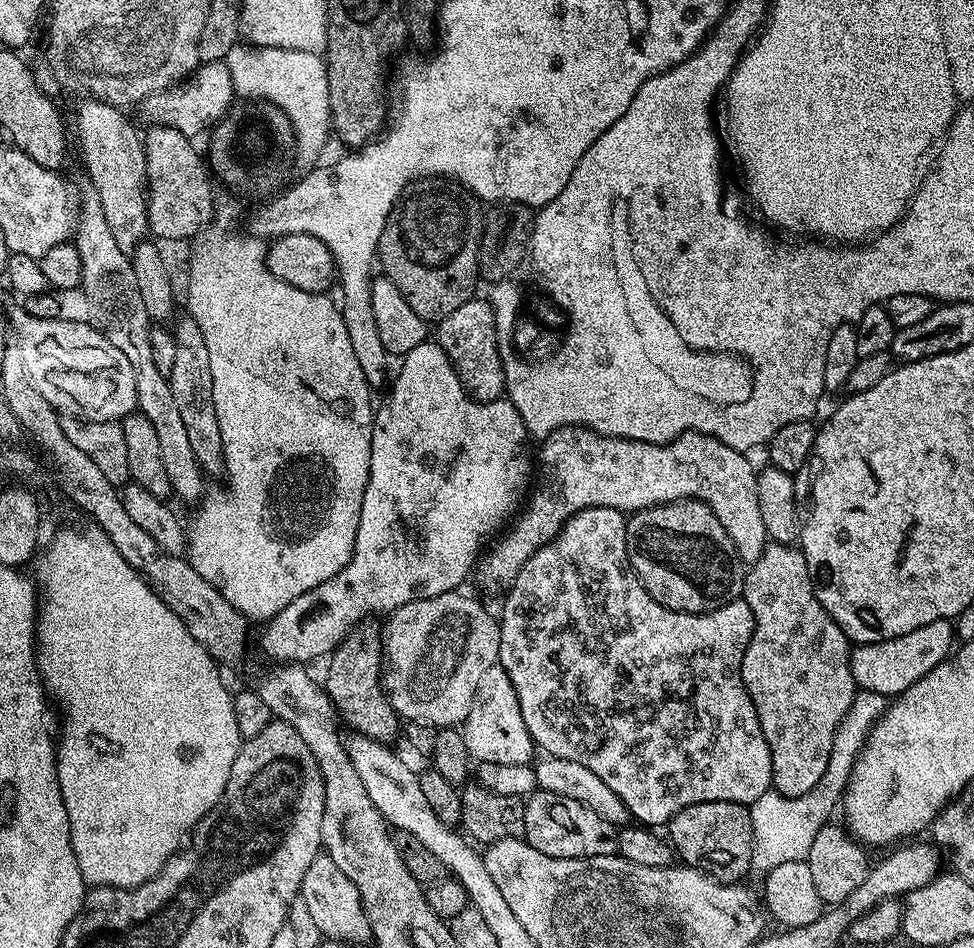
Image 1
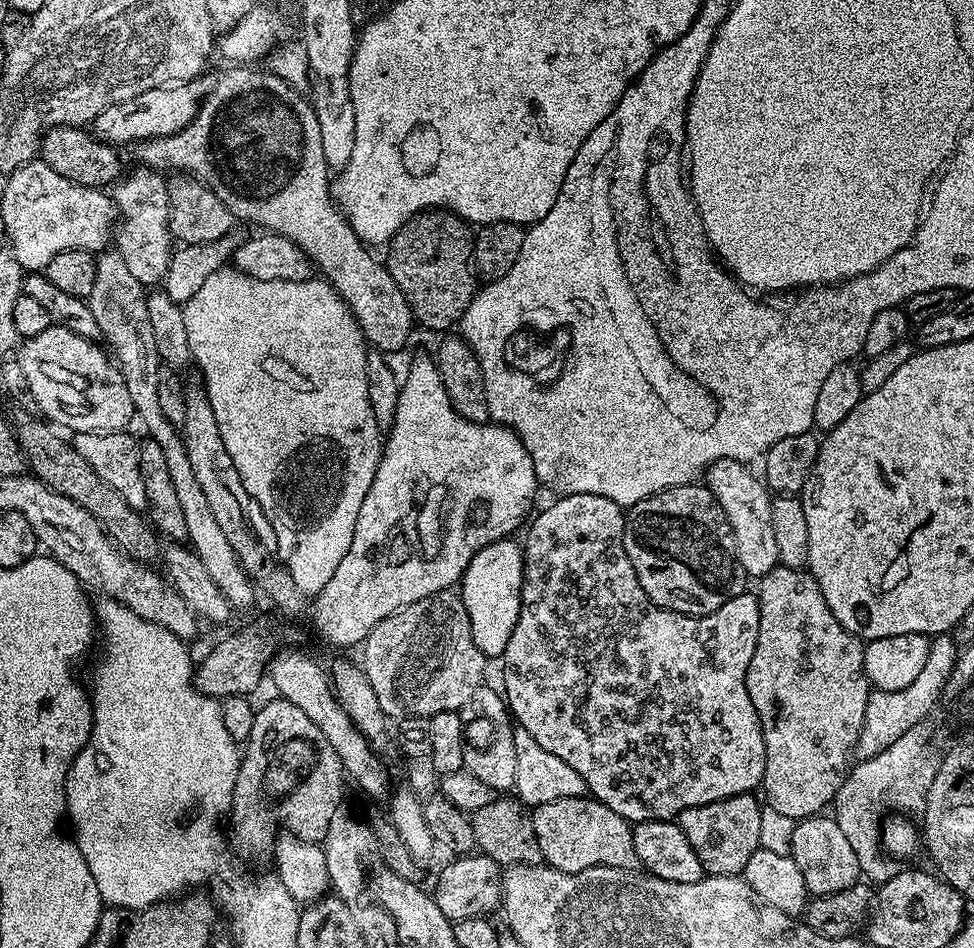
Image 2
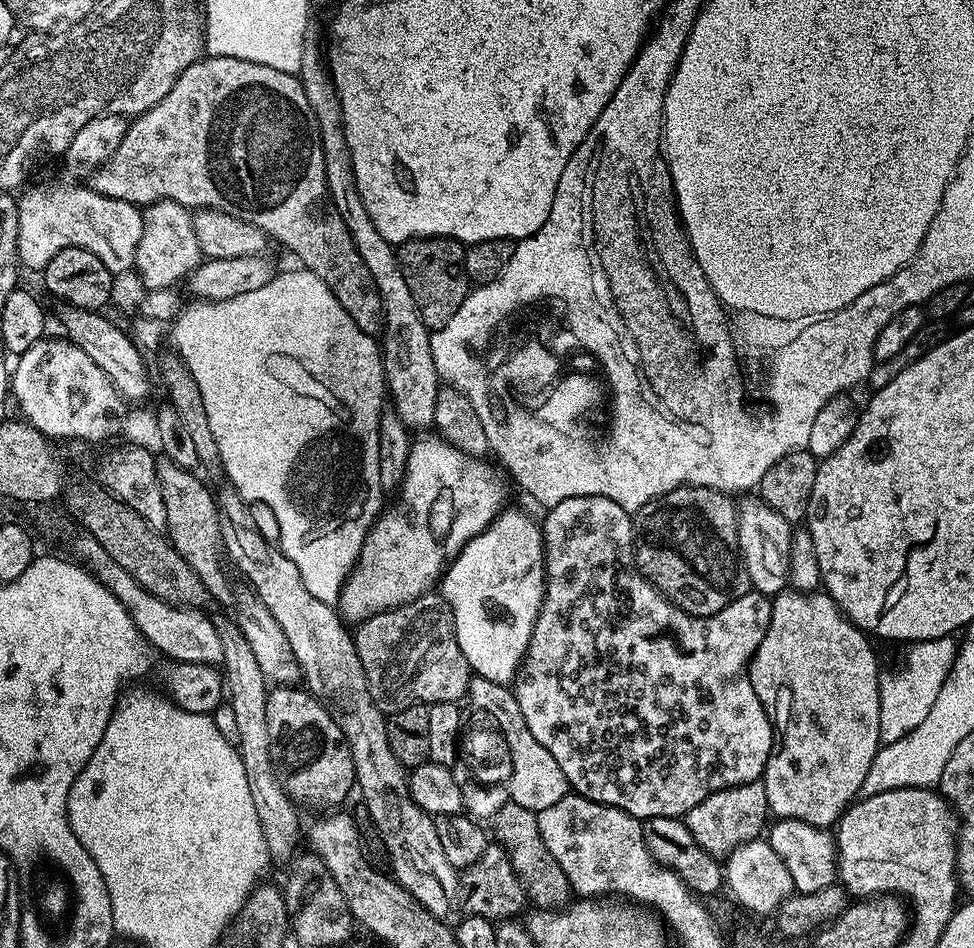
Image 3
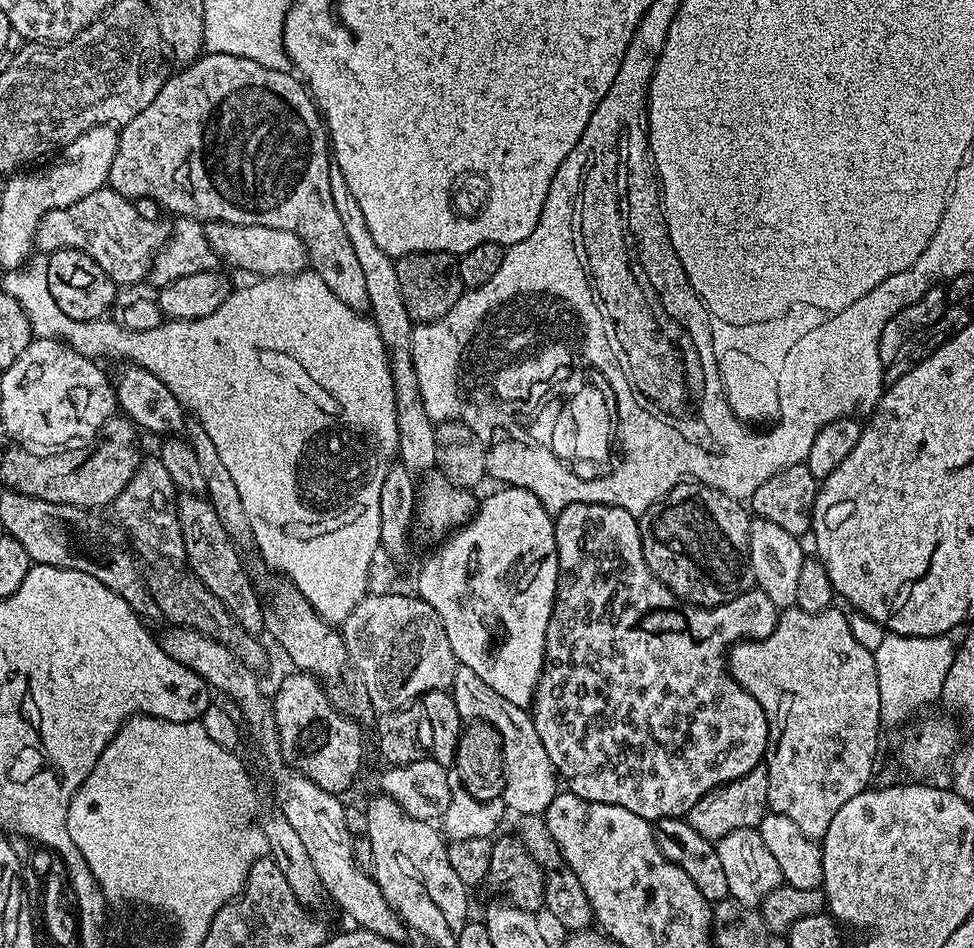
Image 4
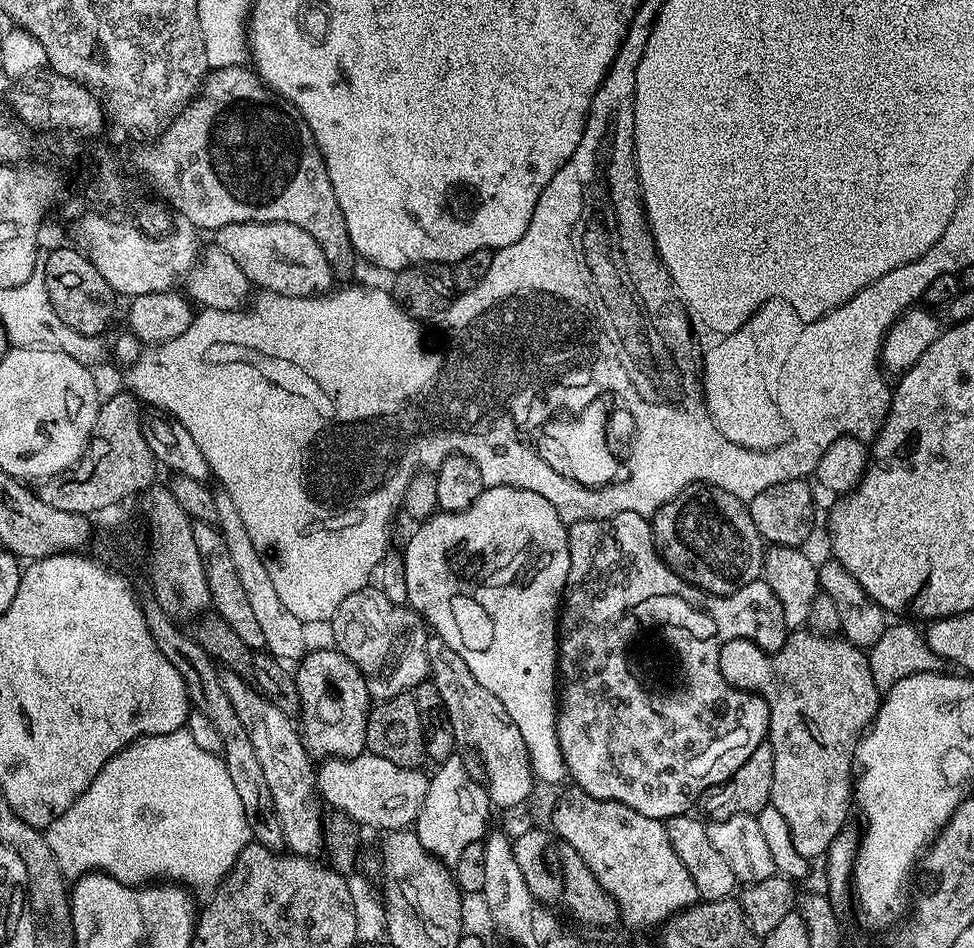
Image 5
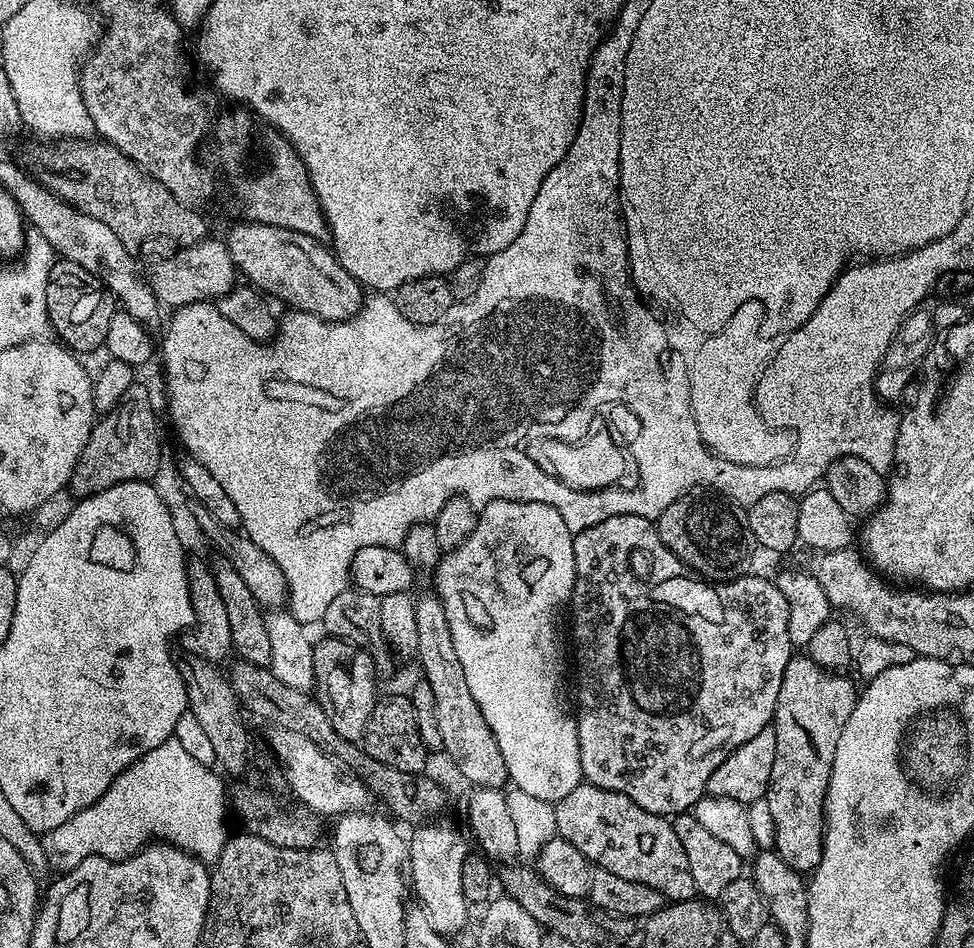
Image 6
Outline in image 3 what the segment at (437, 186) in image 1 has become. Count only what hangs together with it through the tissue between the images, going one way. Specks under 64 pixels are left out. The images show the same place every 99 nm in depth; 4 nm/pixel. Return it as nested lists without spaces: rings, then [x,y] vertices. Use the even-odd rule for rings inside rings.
[[[413,238],[399,245],[402,278],[406,278],[406,286],[410,286],[410,294],[414,294],[414,302],[420,308],[422,322],[430,330],[446,326],[469,294],[470,281],[464,271],[465,251],[460,241],[447,238]]]

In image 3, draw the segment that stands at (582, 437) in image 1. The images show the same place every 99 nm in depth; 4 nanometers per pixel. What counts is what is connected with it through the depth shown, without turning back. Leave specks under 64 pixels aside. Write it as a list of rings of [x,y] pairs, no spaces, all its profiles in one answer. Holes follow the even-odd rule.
[[[748,494],[743,499],[739,501],[736,518],[740,559],[746,566],[746,574],[750,574],[753,589],[771,598],[789,587],[788,555],[794,528],[789,520],[782,518],[782,514],[774,514],[774,510],[770,510],[759,495]]]

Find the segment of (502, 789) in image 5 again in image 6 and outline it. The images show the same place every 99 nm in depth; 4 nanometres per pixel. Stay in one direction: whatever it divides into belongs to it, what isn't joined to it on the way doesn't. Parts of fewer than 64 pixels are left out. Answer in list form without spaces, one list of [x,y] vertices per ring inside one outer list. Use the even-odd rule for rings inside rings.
[[[435,595],[419,597],[416,600],[414,618],[418,618],[418,646],[416,656],[420,660],[422,678],[430,682],[430,690],[434,690],[434,714],[438,718],[438,730],[442,733],[442,752],[452,759],[452,764],[469,780],[469,785],[478,788],[503,789],[509,783],[506,762],[502,762],[502,750],[498,750],[498,742],[486,726],[486,718],[482,718],[482,710],[478,710],[478,702],[474,702],[474,694],[470,694],[470,686],[466,686],[466,674],[462,674],[462,662],[458,662],[458,654],[454,651],[454,638],[450,638],[450,622],[446,622],[444,607]]]

